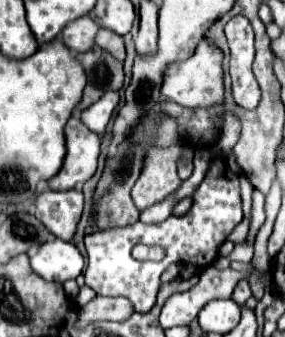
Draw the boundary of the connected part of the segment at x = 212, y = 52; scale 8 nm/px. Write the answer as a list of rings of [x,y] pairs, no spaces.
[[[200,41],[194,55],[186,61],[172,63],[164,71],[164,83],[162,83],[162,95],[182,107],[198,109],[216,105],[224,99],[224,83],[222,83],[222,53],[220,49],[208,45],[208,41]]]

